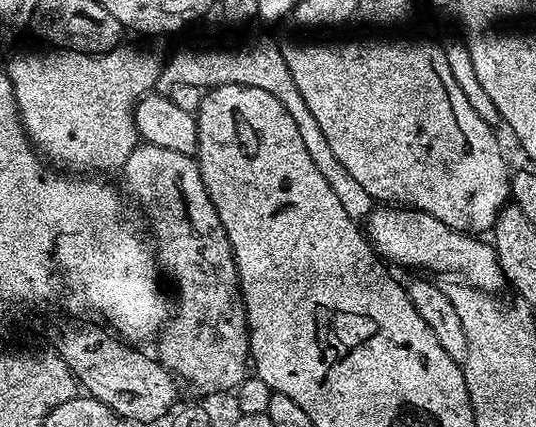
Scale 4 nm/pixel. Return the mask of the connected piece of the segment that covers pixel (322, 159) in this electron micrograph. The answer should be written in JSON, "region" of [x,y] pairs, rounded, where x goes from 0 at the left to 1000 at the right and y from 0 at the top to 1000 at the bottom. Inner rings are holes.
{"region":[[[479,87],[474,96],[465,96],[459,105],[410,105],[397,96],[392,105],[360,105],[354,115],[338,115],[323,136],[310,141],[300,159],[300,173],[293,187],[291,215],[300,222],[313,222],[326,201],[371,204],[377,213],[388,213],[401,204],[418,199],[451,199],[453,204],[483,204],[483,213],[498,213],[528,241],[535,269],[550,286],[550,297],[558,297],[558,316],[565,326],[565,337],[573,342],[573,363],[588,379],[588,393],[595,410],[610,419],[610,438],[625,447],[625,459],[632,466],[632,478],[640,494],[647,494],[653,520],[674,522],[687,511],[700,487],[696,461],[655,412],[655,400],[625,372],[625,354],[610,337],[610,316],[603,316],[603,304],[595,300],[593,283],[565,222],[558,222],[558,204],[550,204],[550,185],[543,176],[543,157],[535,157],[535,141],[530,136],[530,119],[522,103],[509,98],[502,87]]]}

